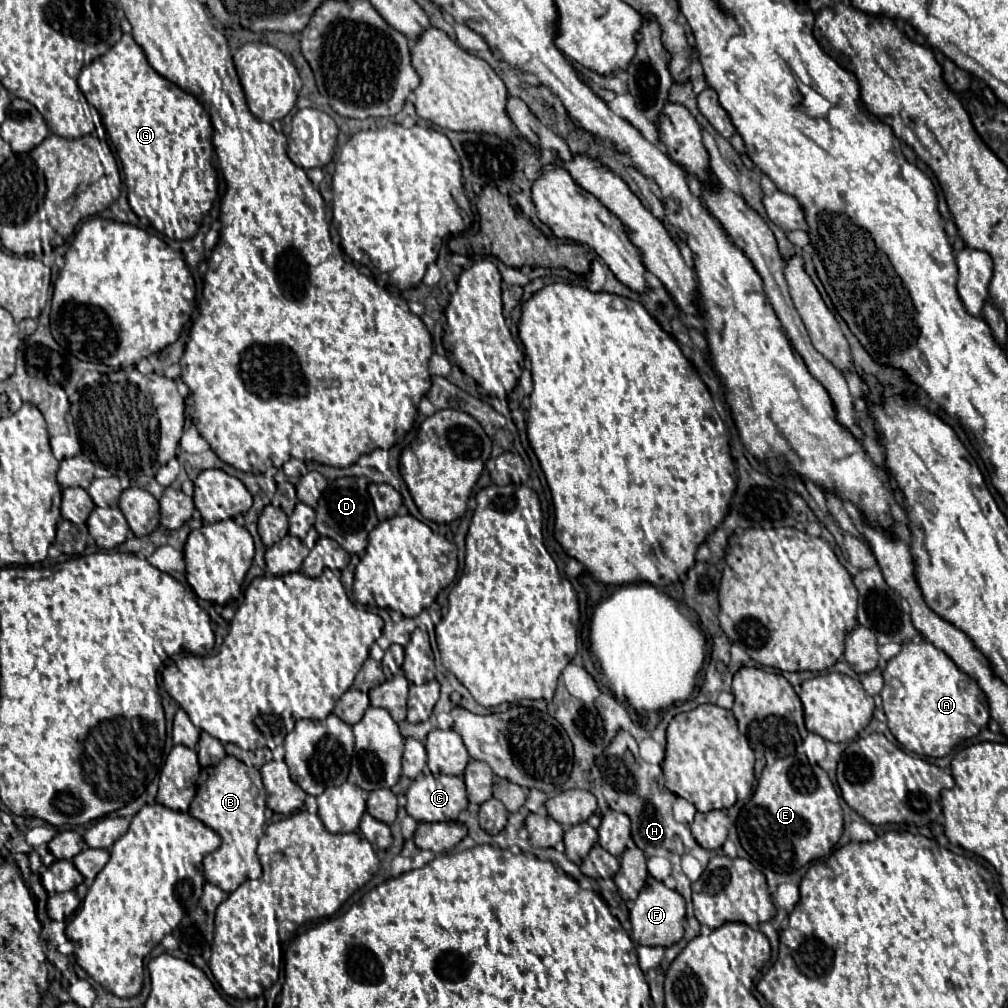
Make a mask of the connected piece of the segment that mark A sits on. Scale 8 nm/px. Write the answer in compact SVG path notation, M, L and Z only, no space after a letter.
M909 640L883 670L883 710L891 734L909 752L925 758L947 756L959 740L979 734L989 724L989 704L977 682L927 640Z

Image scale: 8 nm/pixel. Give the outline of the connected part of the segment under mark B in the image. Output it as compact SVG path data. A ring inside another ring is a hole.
M225 756L223 762L203 768L201 776L197 778L197 794L189 806L189 814L221 836L223 846L211 854L215 860L213 866L205 864L207 882L219 886L225 892L233 892L247 878L261 876L261 864L255 850L265 830L265 790L259 770L245 766L235 756Z

